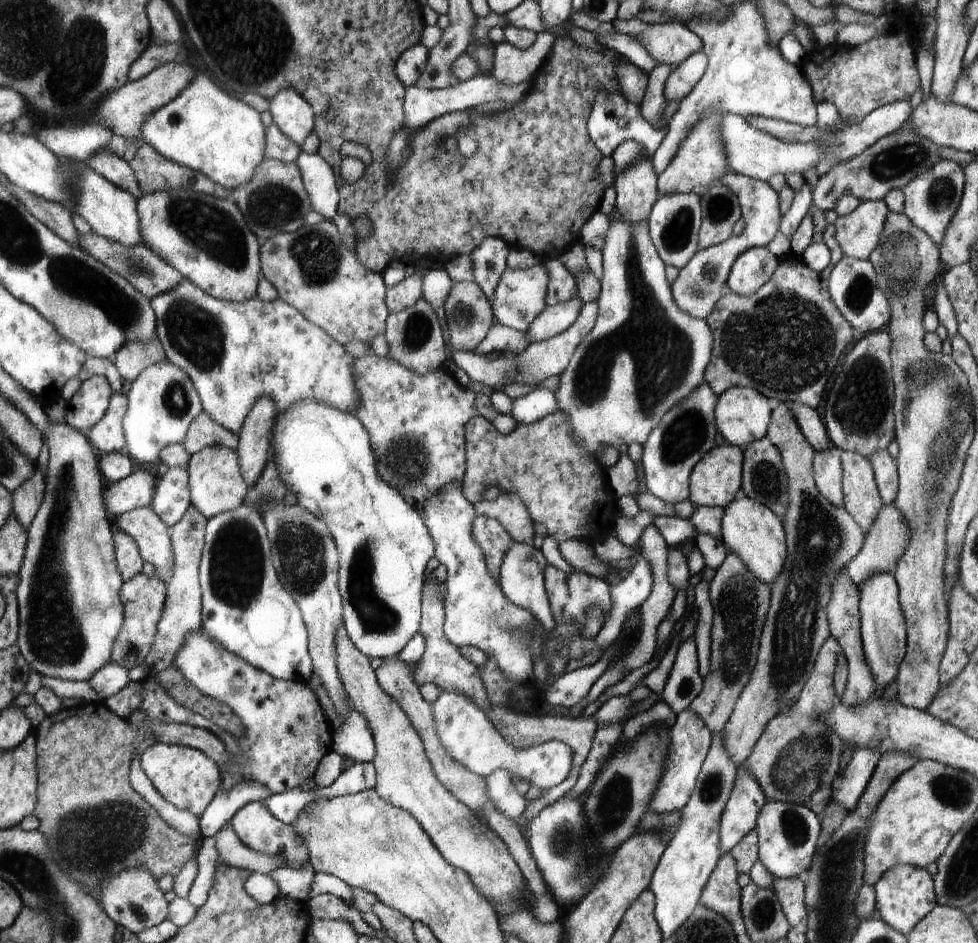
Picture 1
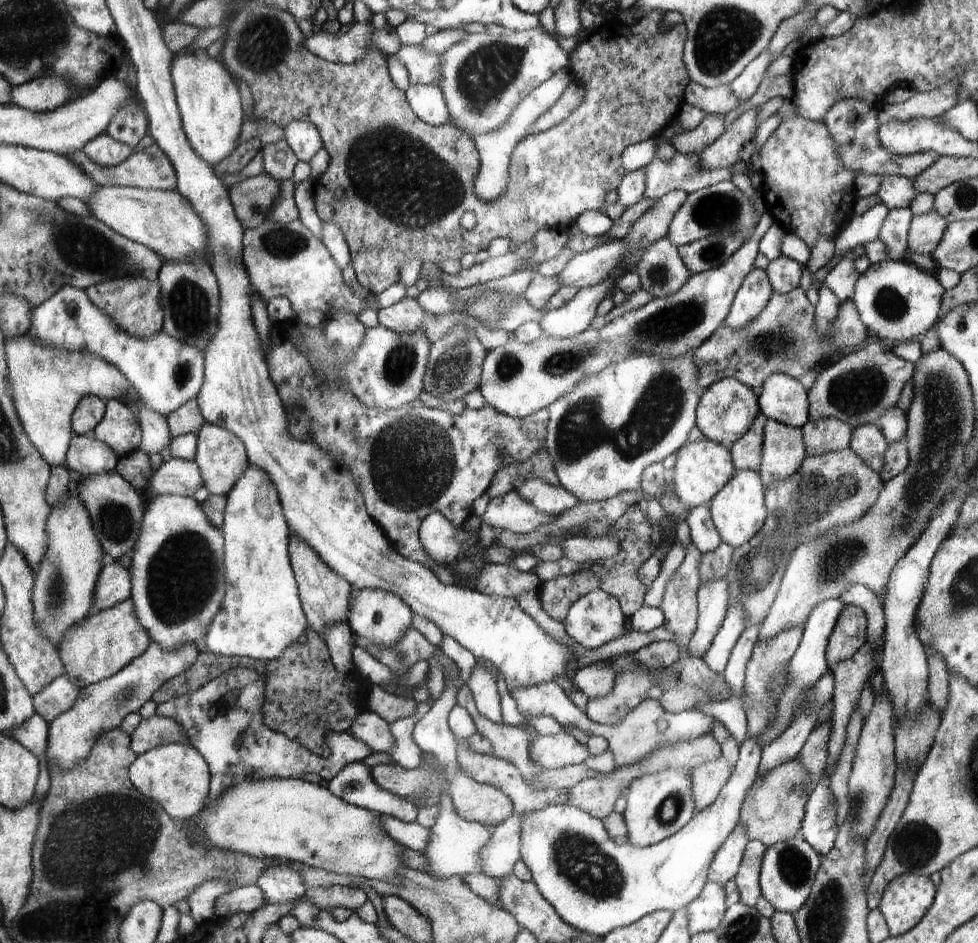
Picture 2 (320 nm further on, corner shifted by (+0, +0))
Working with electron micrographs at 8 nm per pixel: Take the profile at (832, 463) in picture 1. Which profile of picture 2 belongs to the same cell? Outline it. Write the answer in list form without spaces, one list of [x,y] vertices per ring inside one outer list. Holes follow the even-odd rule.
[[[837,418],[809,420],[801,429],[808,456],[850,447],[853,430]]]

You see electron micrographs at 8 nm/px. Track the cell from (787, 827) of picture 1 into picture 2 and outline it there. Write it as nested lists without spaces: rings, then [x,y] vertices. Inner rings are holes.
[[[800,834],[767,849],[763,856],[762,874],[760,875],[760,884],[763,887],[766,902],[774,908],[775,912],[795,916],[808,900],[820,865],[821,858]]]

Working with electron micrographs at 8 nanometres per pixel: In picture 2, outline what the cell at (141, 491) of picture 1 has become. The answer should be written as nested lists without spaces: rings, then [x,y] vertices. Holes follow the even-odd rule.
[[[170,457],[158,470],[153,471],[149,489],[153,494],[173,494],[192,497],[197,489],[204,486],[204,479],[198,463]]]

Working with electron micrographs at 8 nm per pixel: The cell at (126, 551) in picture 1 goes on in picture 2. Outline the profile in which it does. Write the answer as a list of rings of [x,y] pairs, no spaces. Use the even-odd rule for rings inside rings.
[[[116,562],[104,565],[95,588],[95,606],[92,612],[115,607],[131,598],[131,574]]]

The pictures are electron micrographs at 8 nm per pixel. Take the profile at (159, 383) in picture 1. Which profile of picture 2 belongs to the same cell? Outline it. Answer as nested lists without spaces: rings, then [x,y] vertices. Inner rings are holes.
[[[63,286],[31,313],[28,333],[47,347],[94,353],[116,365],[131,381],[139,397],[162,416],[196,398],[202,390],[206,356],[197,346],[179,341],[161,330],[147,337],[129,335],[92,301],[84,289]]]

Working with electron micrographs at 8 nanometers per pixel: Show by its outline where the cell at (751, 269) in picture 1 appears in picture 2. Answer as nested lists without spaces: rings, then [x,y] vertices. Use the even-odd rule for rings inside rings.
[[[754,268],[743,280],[742,286],[731,304],[726,323],[732,329],[741,329],[762,314],[774,294],[769,276],[764,269]]]

